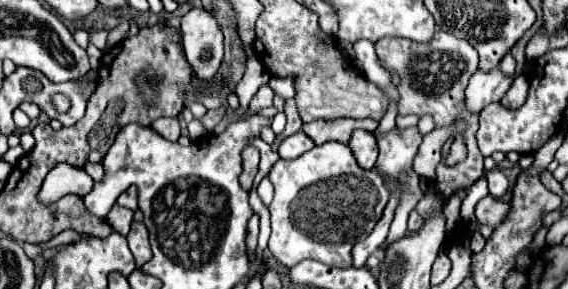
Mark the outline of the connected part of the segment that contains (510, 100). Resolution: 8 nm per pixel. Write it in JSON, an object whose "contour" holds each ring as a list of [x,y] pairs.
{"contour":[[[519,74],[519,76],[515,78],[513,86],[509,88],[509,92],[501,98],[501,104],[503,104],[505,108],[511,108],[511,110],[523,106],[525,98],[527,98],[527,90],[529,90],[529,82],[527,82],[527,78],[525,78],[523,74]]]}

